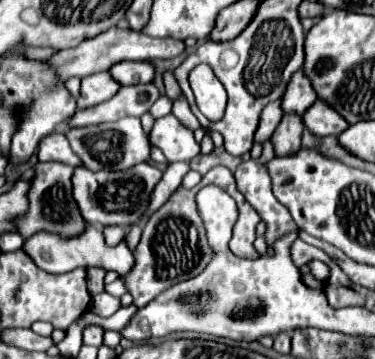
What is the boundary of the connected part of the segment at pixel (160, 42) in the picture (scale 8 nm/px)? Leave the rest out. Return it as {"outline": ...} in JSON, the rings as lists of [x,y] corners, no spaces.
{"outline":[[[112,28],[106,30],[104,34],[98,34],[96,38],[88,38],[80,42],[80,46],[70,48],[70,50],[60,50],[56,52],[50,60],[58,68],[60,78],[66,80],[70,76],[84,78],[94,72],[104,72],[112,64],[120,60],[154,60],[154,58],[176,58],[178,54],[184,52],[184,42],[174,40],[174,38],[150,38],[146,34],[138,34],[134,30],[120,30]]]}

